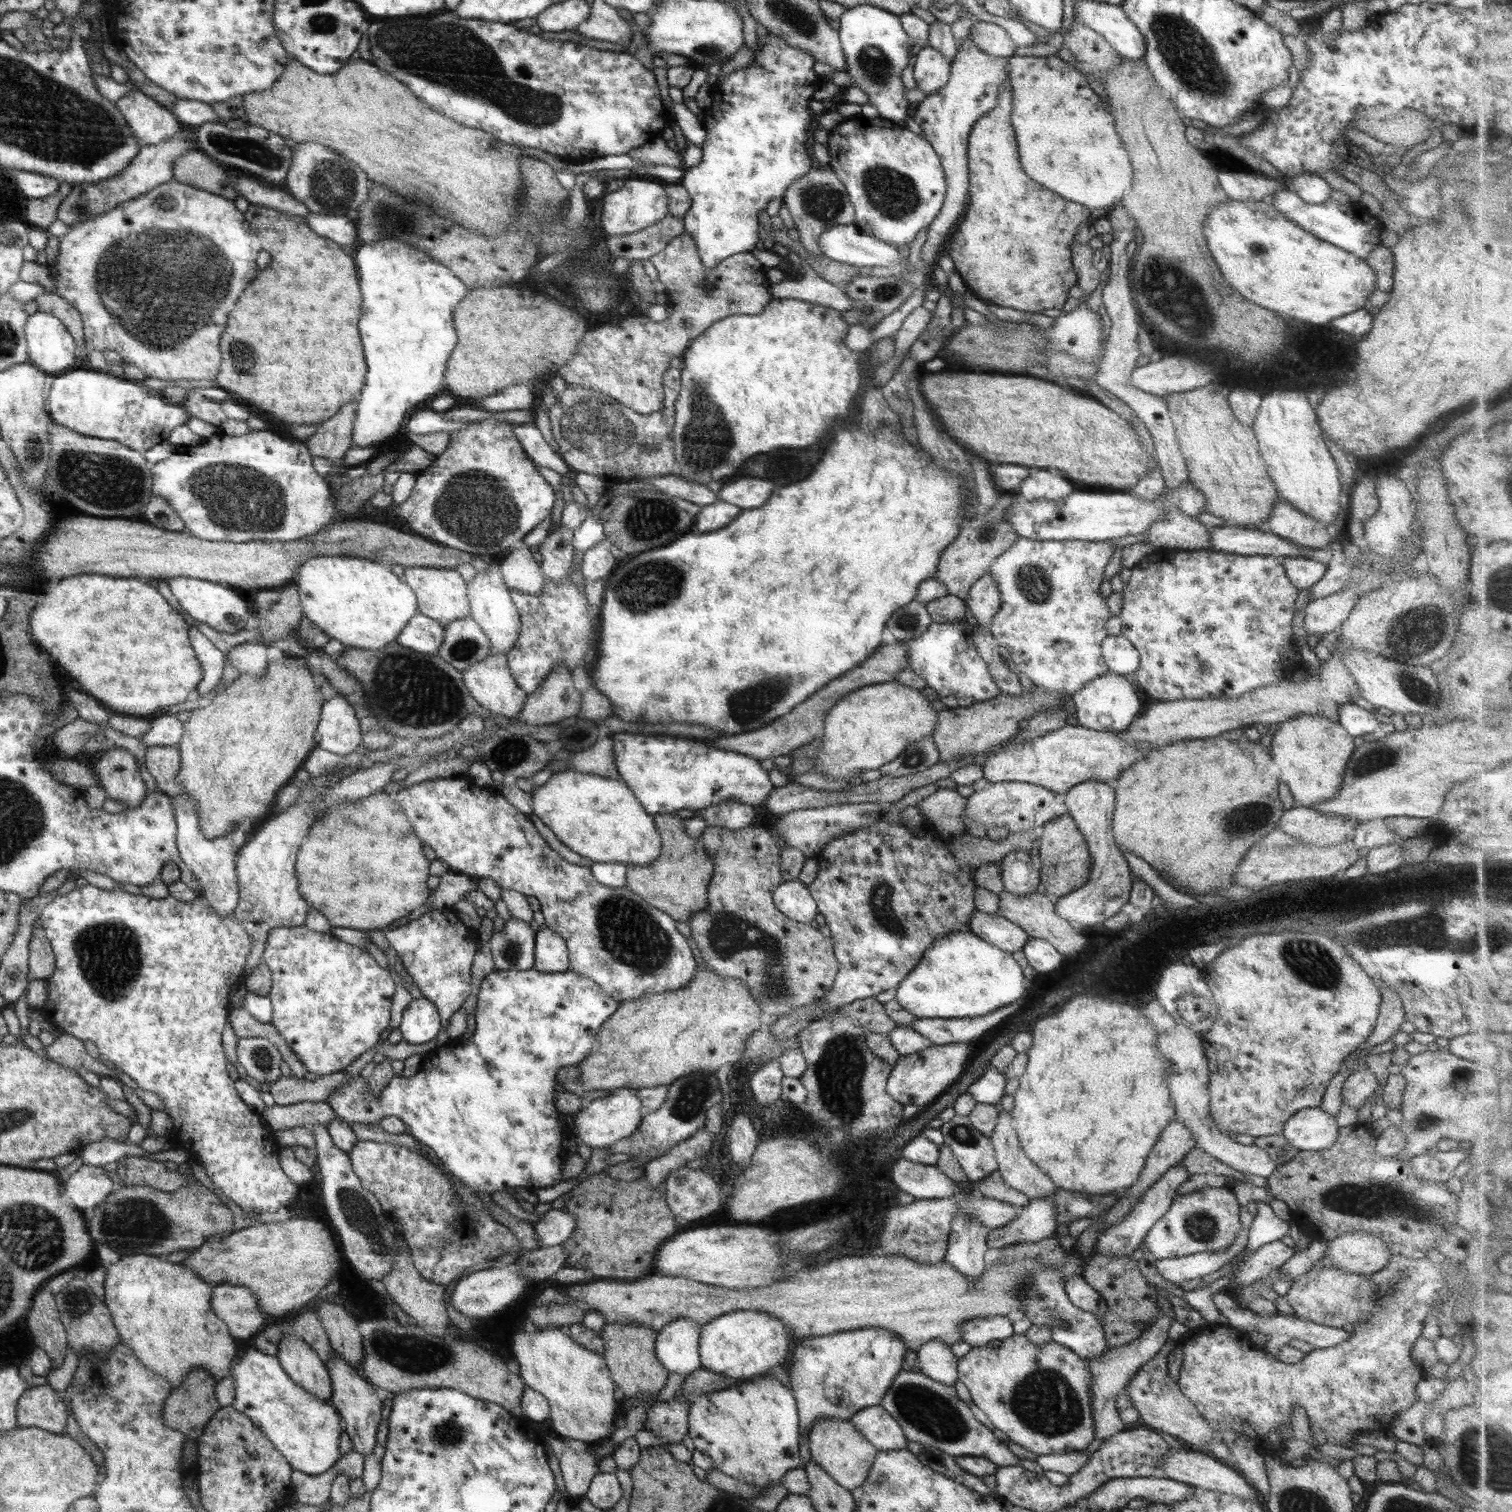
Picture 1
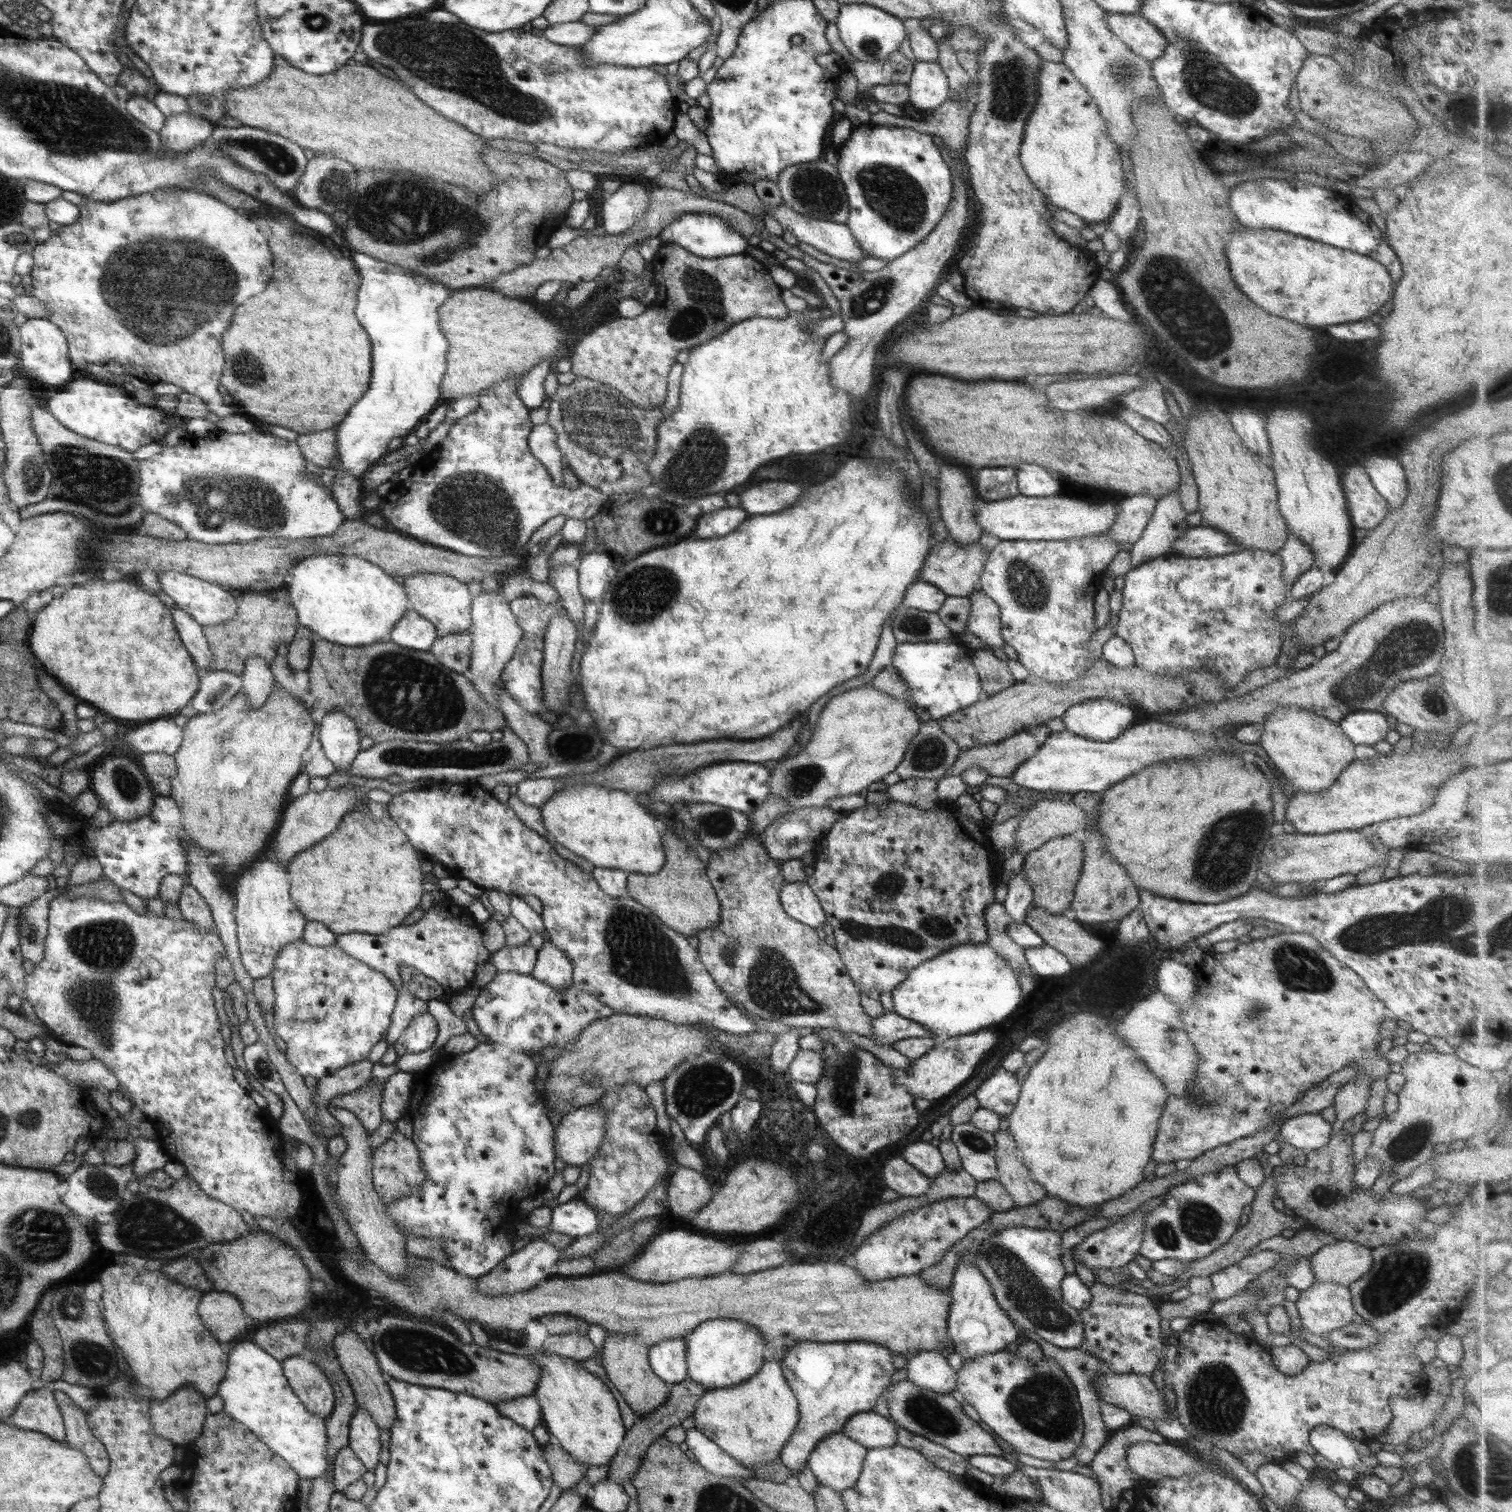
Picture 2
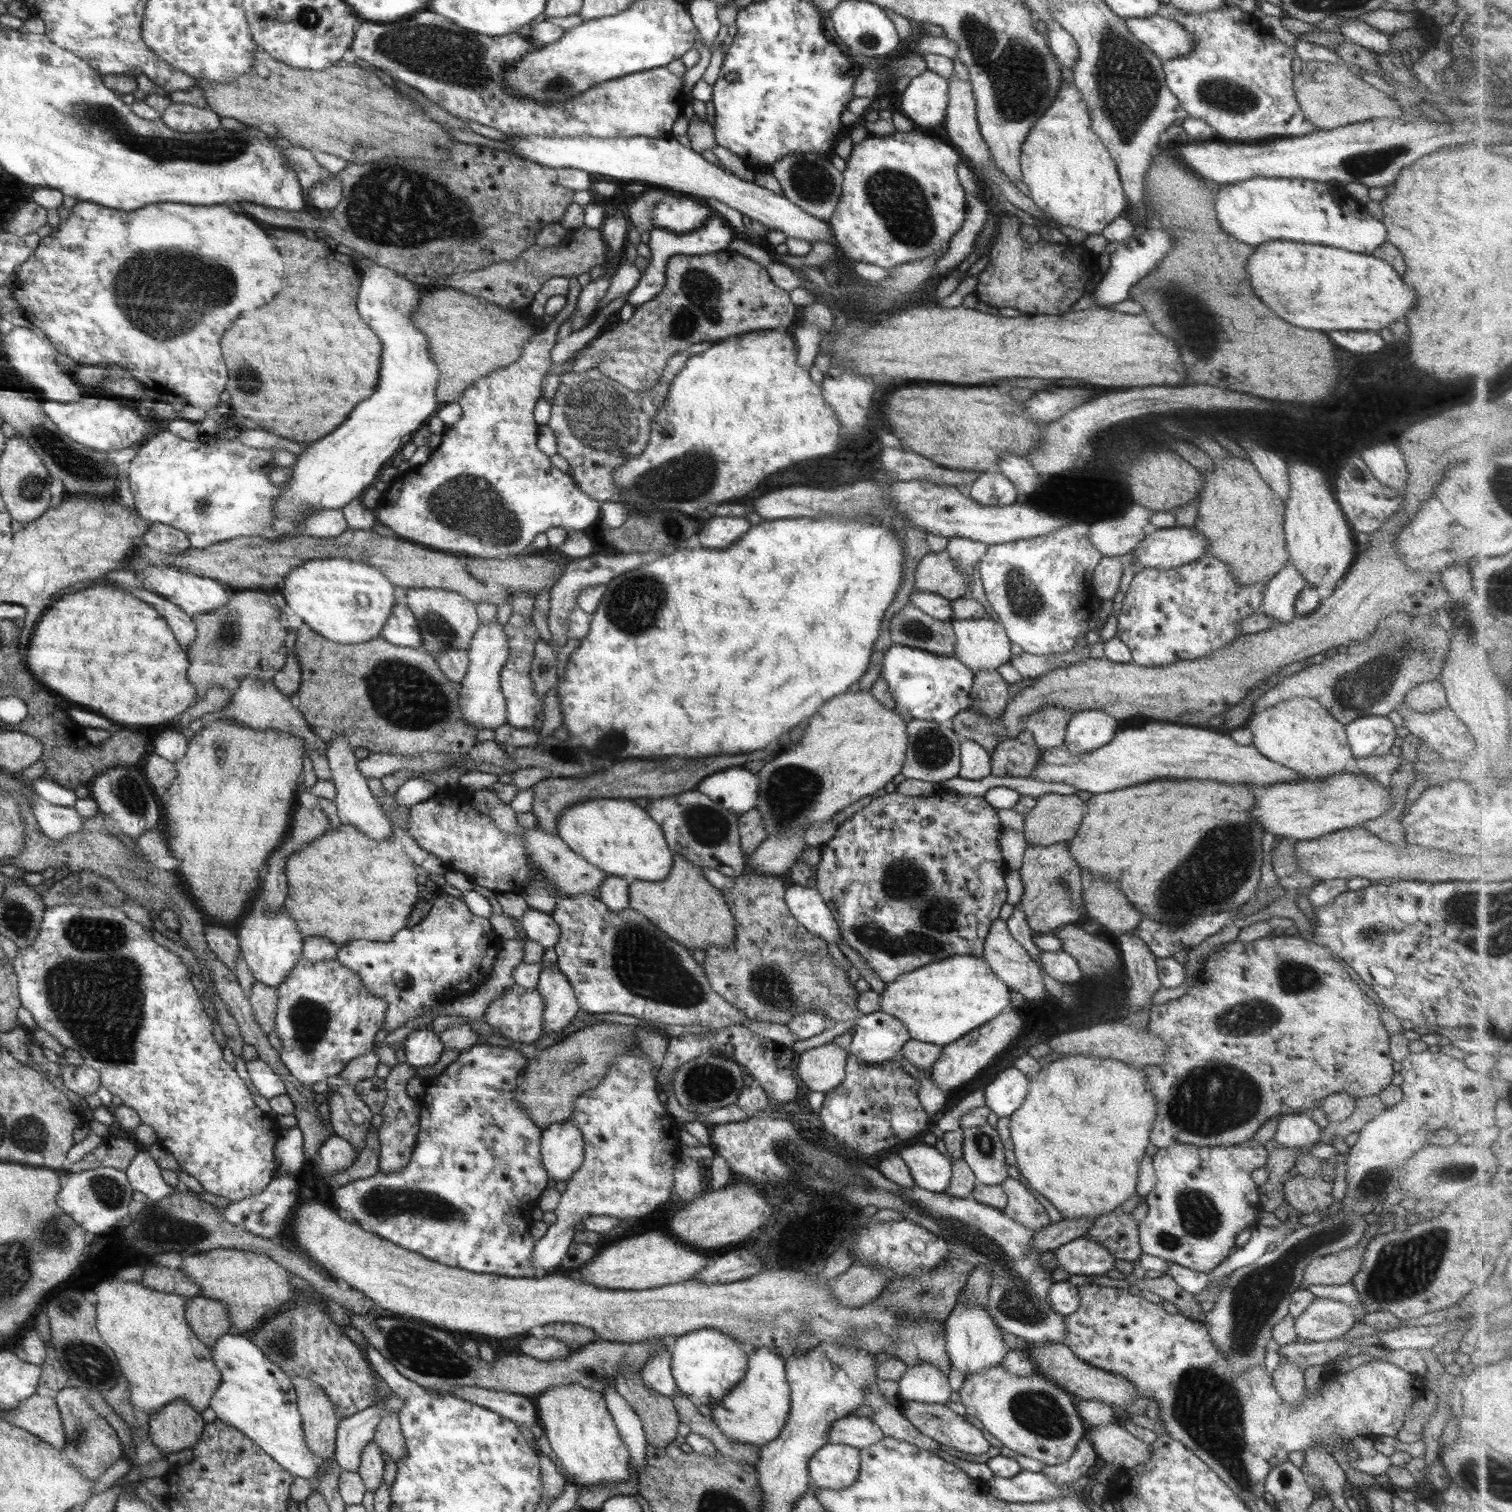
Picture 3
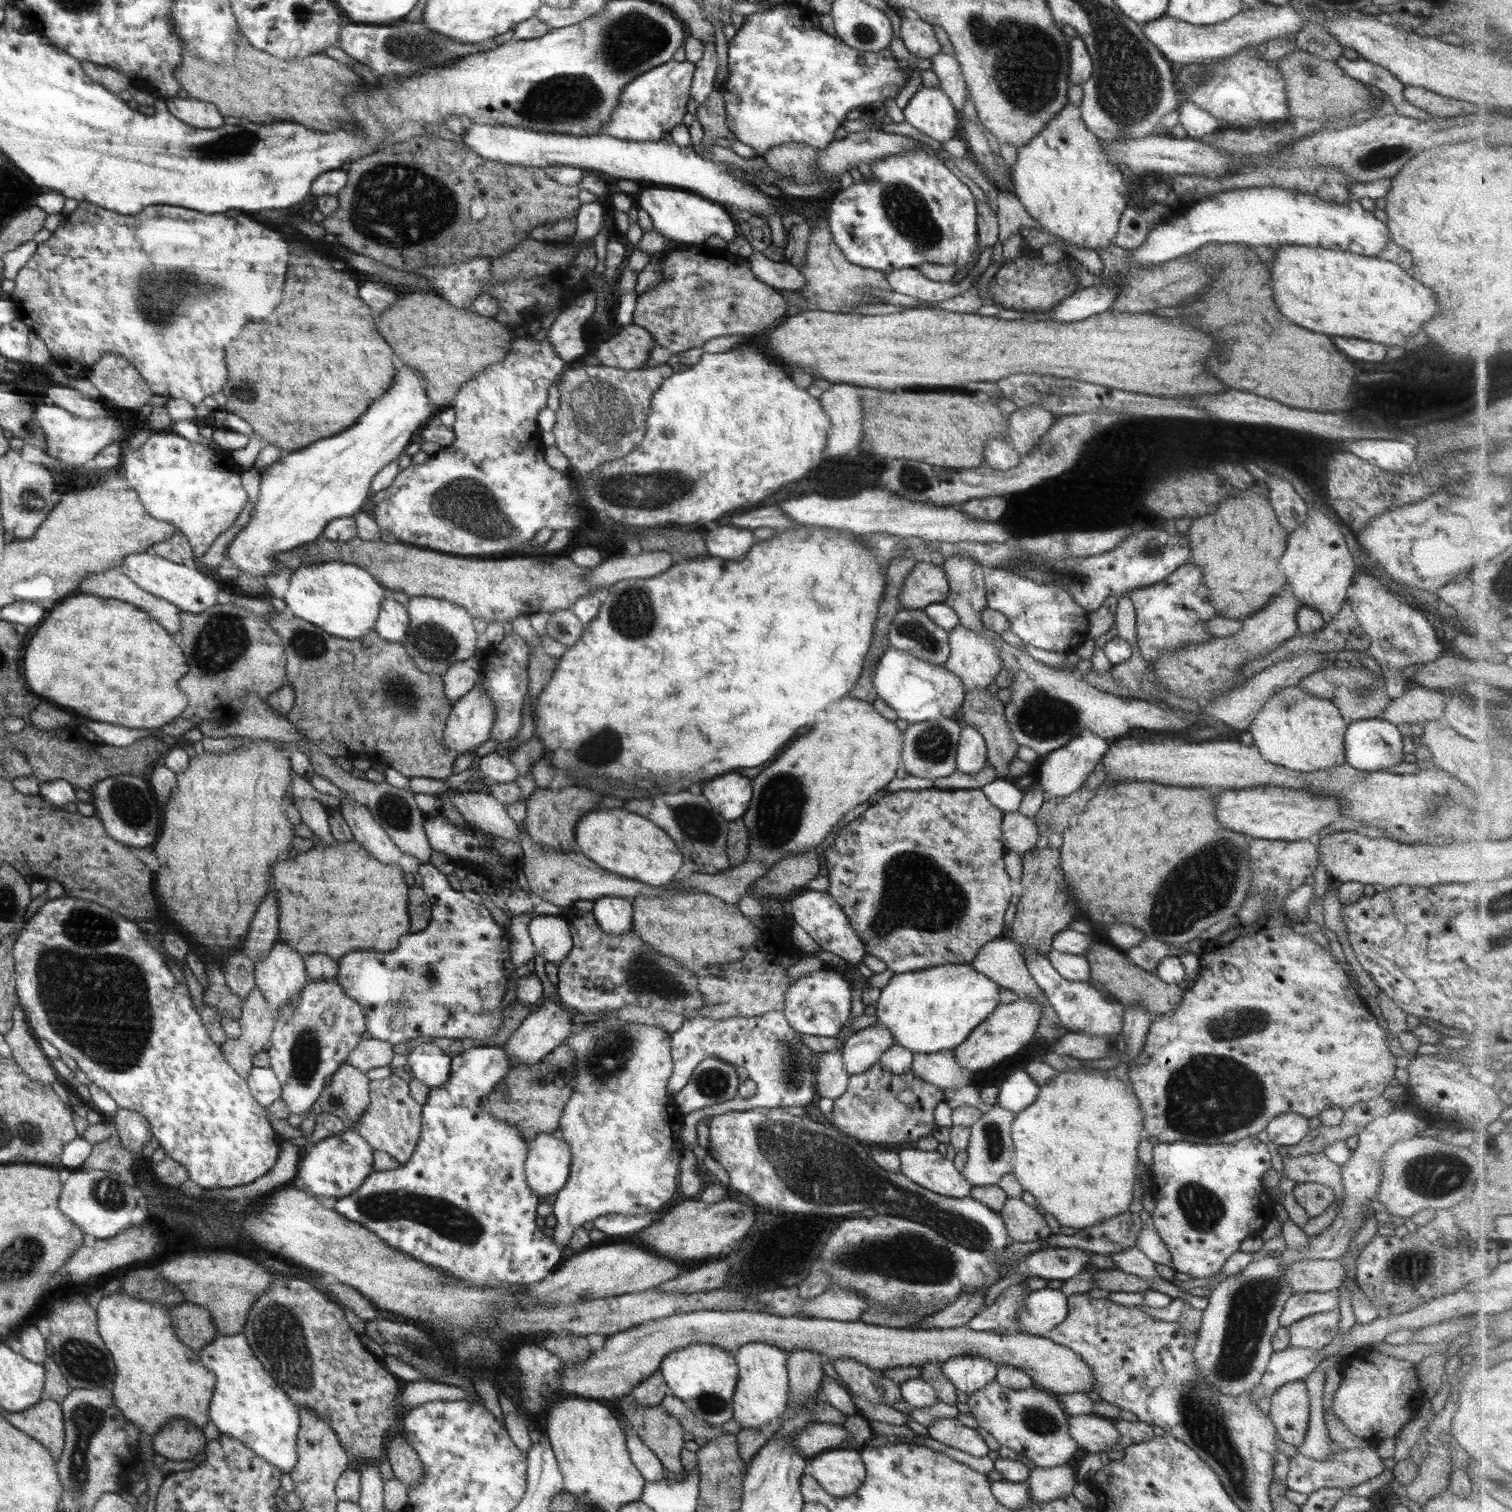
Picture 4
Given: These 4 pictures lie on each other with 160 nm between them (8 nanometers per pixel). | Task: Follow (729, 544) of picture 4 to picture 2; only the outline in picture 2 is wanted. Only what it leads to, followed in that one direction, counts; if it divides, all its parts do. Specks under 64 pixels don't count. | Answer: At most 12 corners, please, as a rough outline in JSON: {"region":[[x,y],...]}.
{"region":[[726,505],[698,517],[694,538],[736,532],[748,518],[741,507]]}

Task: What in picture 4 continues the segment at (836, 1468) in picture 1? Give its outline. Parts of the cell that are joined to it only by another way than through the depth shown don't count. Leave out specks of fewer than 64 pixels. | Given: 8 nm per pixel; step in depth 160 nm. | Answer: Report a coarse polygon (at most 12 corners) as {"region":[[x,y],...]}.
{"region":[[855,1448],[822,1451],[805,1474],[834,1498],[854,1496],[866,1478]]}

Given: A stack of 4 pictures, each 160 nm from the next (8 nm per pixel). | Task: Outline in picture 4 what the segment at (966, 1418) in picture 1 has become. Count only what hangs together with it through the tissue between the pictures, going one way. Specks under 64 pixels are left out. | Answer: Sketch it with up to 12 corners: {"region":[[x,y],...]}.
{"region":[[957,1418],[928,1426],[932,1439],[972,1456],[990,1454],[974,1428]]}

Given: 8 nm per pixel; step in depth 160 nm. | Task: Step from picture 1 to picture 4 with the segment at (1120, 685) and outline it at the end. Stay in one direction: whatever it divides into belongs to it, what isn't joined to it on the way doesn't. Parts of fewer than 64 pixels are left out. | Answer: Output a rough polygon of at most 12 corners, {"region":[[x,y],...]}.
{"region":[[1083,730],[1035,765],[1036,782],[1054,800],[1082,788],[1108,752]]}

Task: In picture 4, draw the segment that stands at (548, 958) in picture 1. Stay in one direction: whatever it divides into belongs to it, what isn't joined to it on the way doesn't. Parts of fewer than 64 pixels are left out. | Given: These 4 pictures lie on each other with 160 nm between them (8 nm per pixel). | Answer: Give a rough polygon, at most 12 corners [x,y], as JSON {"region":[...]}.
{"region":[[544,998],[502,1046],[532,1066],[561,1046],[573,1022]]}

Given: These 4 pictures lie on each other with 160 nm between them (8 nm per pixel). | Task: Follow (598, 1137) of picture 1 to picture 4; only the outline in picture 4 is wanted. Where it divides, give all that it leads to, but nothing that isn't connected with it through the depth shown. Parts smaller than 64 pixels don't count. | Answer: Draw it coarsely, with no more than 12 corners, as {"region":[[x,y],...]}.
{"region":[[555,1133],[528,1141],[525,1173],[538,1198],[561,1191],[573,1153]]}

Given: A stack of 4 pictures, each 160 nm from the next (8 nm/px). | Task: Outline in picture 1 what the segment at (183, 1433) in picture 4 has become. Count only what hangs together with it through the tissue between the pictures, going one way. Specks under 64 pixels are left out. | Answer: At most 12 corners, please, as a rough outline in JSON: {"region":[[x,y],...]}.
{"region":[[198,1368],[165,1400],[164,1420],[187,1438],[220,1408],[214,1378]]}

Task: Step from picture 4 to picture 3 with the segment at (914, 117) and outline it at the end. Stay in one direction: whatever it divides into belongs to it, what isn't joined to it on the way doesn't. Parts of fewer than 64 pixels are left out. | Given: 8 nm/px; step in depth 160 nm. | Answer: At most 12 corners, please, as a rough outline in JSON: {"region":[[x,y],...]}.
{"region":[[933,70],[915,76],[896,109],[923,128],[944,122],[949,82]]}

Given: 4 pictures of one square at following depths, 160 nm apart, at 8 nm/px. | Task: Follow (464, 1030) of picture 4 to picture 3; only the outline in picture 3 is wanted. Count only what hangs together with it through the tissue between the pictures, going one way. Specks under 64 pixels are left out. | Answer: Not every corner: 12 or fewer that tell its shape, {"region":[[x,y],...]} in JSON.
{"region":[[433,893],[420,924],[337,959],[386,999],[389,1033],[489,977],[502,938]]}

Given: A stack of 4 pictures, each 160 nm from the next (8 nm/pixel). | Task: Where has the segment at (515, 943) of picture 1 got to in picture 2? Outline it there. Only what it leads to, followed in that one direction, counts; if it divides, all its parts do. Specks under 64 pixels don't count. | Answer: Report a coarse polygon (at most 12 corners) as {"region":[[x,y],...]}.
{"region":[[528,941],[501,948],[489,962],[500,972],[531,975],[537,950]]}

